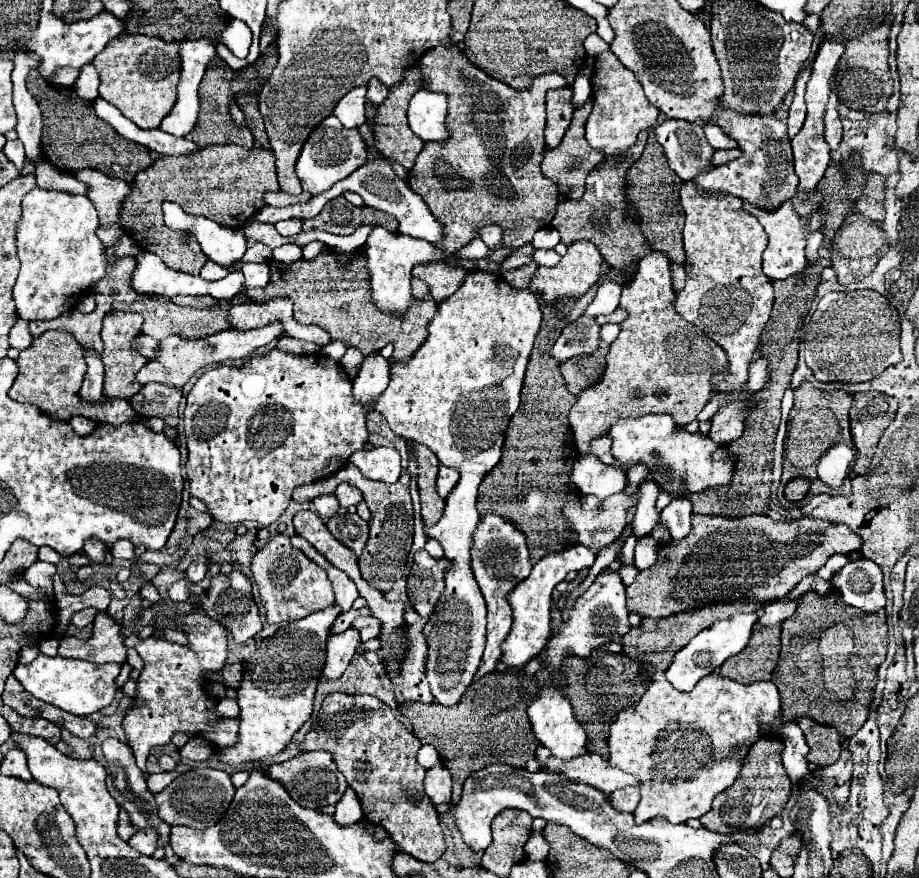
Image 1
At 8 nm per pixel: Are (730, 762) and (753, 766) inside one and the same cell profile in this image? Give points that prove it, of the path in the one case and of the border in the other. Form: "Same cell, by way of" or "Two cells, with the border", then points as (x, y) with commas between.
Two cells, with the border (700, 819), (702, 815), (710, 811), (714, 799), (724, 789), (734, 784), (746, 760), (751, 744), (755, 744), (758, 739), (765, 737), (767, 734)

